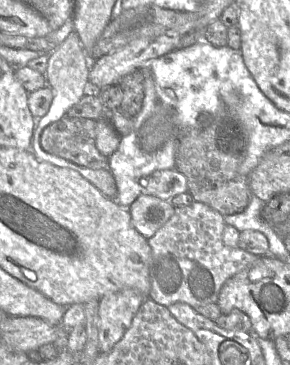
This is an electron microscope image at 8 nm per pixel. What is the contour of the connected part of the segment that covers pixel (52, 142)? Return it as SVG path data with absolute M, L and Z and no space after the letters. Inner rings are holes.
M63 116L41 134L43 150L90 169L108 169L109 157L96 147L96 123L90 118Z

